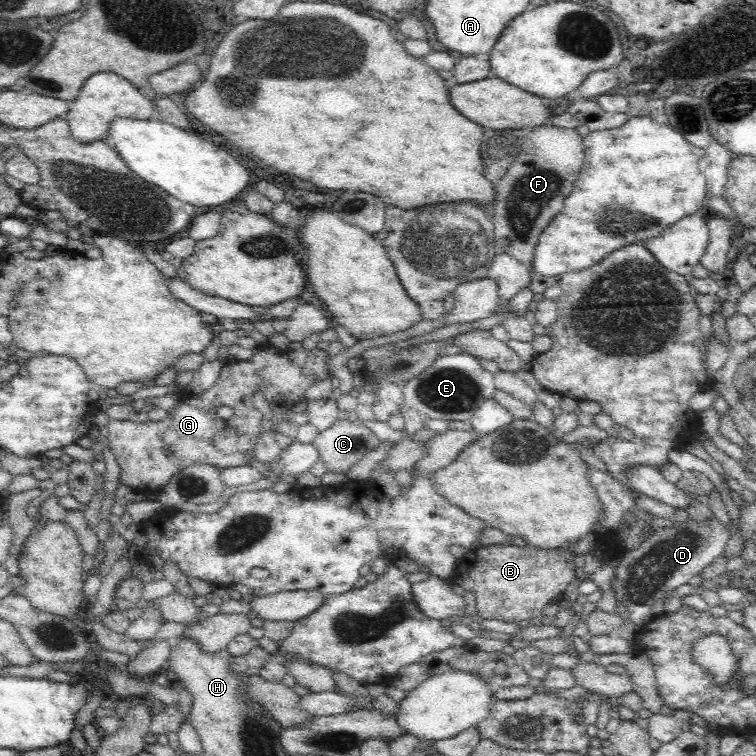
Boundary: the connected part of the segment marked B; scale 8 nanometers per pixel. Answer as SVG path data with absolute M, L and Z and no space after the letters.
M572 541L557 549L541 549L532 545L520 547L514 543L480 545L456 559L451 583L470 590L476 596L479 615L483 619L496 618L506 622L543 616L542 610L550 602L560 601L564 589L576 577L573 558L564 550L574 546Z

